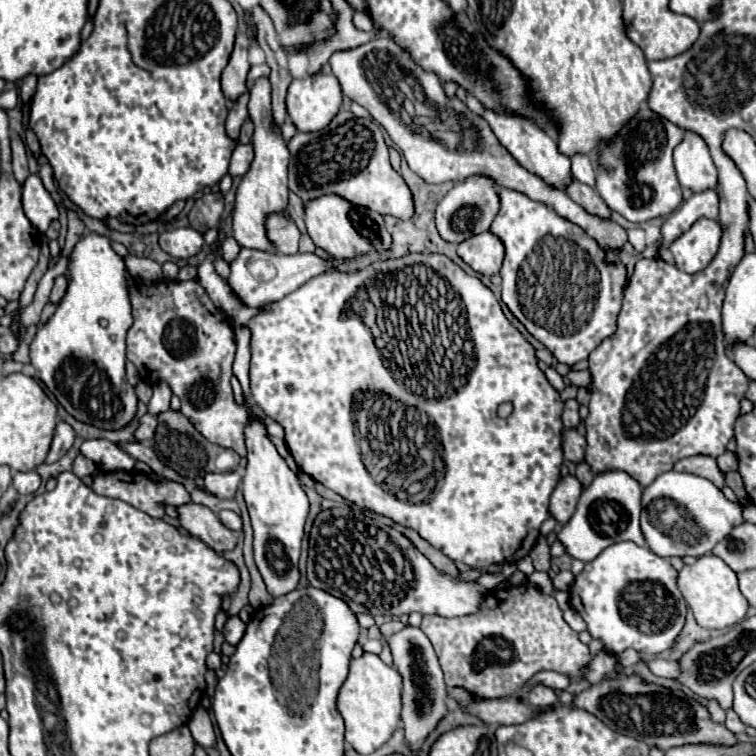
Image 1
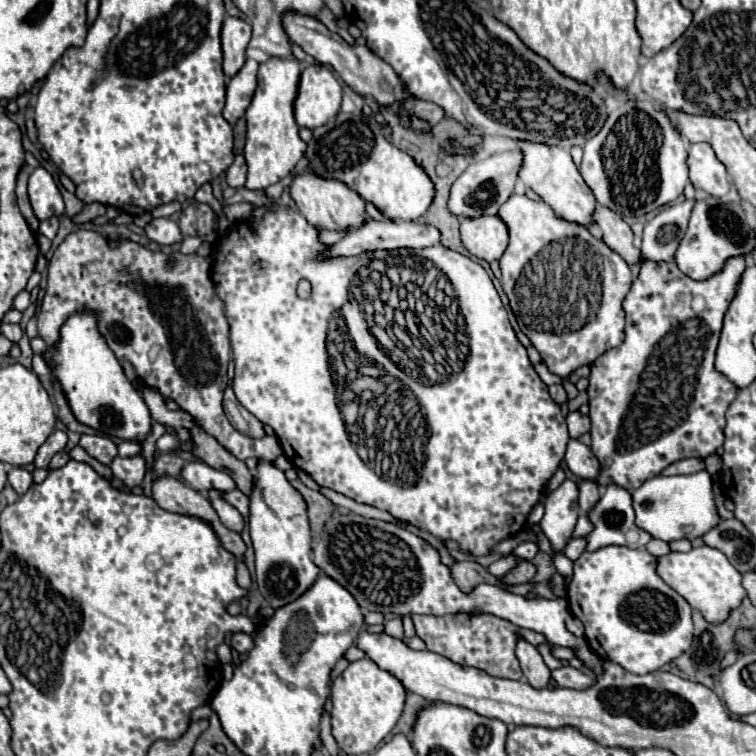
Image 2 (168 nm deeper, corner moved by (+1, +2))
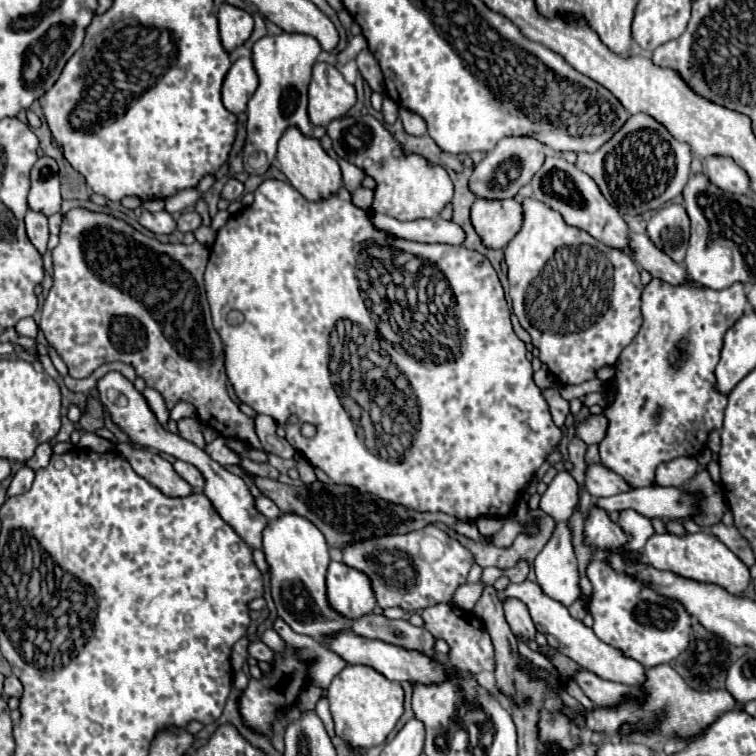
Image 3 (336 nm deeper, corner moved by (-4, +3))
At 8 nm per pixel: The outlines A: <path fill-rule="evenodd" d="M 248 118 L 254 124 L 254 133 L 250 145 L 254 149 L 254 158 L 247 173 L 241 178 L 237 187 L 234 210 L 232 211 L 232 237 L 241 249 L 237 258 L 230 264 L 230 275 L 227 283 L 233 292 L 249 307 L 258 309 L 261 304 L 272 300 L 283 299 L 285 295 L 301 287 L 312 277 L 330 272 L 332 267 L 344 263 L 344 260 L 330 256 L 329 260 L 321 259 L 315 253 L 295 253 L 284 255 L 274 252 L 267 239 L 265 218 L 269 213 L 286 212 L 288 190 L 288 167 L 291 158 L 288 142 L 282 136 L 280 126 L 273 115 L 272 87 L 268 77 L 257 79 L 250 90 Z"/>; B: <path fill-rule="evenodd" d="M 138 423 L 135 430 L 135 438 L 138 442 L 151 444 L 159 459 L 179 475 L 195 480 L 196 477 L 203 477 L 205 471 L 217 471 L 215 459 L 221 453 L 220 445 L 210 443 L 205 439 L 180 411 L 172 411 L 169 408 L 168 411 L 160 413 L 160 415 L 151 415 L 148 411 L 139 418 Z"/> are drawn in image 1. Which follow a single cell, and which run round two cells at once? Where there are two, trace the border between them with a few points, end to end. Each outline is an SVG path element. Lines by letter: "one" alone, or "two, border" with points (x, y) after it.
A: two, border (241, 248), (243, 246), (256, 247), (259, 250), (273, 251)
B: two, border (156, 415), (158, 423), (151, 443)

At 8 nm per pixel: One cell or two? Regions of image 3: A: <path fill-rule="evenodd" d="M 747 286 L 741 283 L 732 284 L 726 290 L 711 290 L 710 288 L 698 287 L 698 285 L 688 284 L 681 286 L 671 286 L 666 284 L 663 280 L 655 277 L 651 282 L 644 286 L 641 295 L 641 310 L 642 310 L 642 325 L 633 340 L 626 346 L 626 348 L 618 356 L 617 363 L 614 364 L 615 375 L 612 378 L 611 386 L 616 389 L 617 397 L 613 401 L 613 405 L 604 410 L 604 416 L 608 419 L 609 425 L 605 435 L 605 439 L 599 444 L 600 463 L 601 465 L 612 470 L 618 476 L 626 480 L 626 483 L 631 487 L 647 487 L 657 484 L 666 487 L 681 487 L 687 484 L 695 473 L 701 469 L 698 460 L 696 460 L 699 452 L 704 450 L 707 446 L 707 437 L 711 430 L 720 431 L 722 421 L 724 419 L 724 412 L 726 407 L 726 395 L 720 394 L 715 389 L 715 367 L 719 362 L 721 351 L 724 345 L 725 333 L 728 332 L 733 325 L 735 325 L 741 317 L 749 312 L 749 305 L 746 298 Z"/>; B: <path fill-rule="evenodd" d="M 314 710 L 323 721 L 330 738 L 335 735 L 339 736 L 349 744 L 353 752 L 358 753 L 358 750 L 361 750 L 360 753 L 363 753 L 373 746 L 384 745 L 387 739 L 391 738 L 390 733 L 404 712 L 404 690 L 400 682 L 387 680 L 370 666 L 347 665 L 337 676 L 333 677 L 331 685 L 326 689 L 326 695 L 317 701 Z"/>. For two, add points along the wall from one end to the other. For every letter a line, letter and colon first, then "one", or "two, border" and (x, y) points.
A: two, border (695, 457), (679, 455), (662, 462), (655, 469), (655, 483)
B: two, border (325, 696), (329, 705), (333, 731), (336, 734)

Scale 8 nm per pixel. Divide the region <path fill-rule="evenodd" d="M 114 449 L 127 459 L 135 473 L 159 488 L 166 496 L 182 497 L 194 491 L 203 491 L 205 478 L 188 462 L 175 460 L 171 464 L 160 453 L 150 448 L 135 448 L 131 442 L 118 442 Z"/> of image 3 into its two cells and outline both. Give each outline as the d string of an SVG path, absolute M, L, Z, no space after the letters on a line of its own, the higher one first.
M118 442L114 449L127 459L135 473L159 488L166 496L182 497L194 492L193 488L175 472L173 465L159 455L160 453L150 448L135 448L131 442Z
M175 460L173 469L181 479L185 480L191 488L196 492L202 492L205 486L205 478L201 475L201 472L195 468L192 464L188 462L183 462L183 460Z

